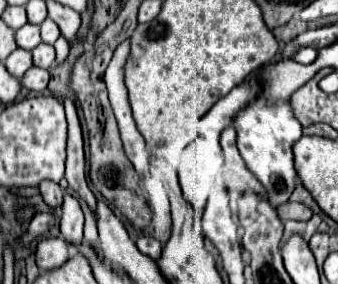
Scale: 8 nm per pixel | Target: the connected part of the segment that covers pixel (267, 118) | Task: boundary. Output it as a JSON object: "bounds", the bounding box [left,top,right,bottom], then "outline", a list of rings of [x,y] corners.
{"bounds":[235,59,319,207],"outline":[[[281,59],[277,63],[265,65],[255,73],[255,79],[261,83],[261,91],[255,99],[235,115],[237,147],[247,163],[249,171],[261,181],[267,191],[267,199],[273,207],[289,201],[295,189],[295,169],[293,169],[293,143],[301,137],[301,125],[295,121],[291,109],[291,95],[307,83],[319,71],[317,63],[301,65],[293,59]]]}

